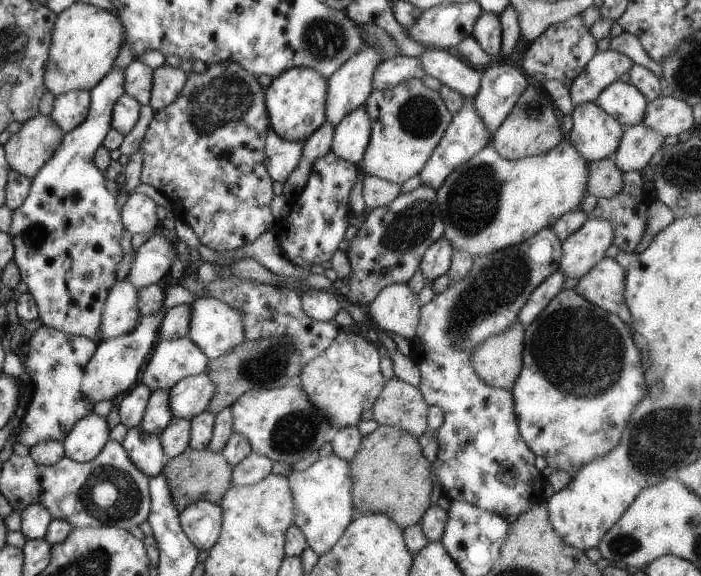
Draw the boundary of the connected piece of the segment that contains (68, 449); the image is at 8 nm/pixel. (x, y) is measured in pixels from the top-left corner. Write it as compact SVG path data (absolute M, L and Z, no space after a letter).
M92 412L70 430L63 441L65 456L78 463L93 460L110 441L107 418Z

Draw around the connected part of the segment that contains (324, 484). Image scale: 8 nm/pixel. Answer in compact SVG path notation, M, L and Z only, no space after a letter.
M337 455L324 456L303 472L293 471L289 484L295 503L295 524L302 530L307 547L319 556L338 542L353 520L351 462Z

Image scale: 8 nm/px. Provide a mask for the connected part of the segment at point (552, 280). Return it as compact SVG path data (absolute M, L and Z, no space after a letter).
M562 270L547 277L532 292L526 305L520 310L519 322L526 328L544 311L544 308L563 290L567 277Z

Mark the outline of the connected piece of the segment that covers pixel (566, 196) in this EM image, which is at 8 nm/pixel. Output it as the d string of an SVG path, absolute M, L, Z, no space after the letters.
M564 138L555 148L543 154L531 155L523 157L522 159L504 159L498 152L489 144L483 150L480 150L475 156L472 156L465 164L458 166L451 174L444 180L444 183L437 190L438 206L443 217L443 224L445 227L444 237L450 240L454 249L461 249L467 251L470 255L476 257L477 255L488 255L490 252L501 250L505 247L510 247L516 244L521 244L524 240L528 240L547 227L552 227L556 220L559 220L564 214L580 209L582 199L588 195L587 183L589 182L588 161L582 157L578 150L571 144L568 138Z

